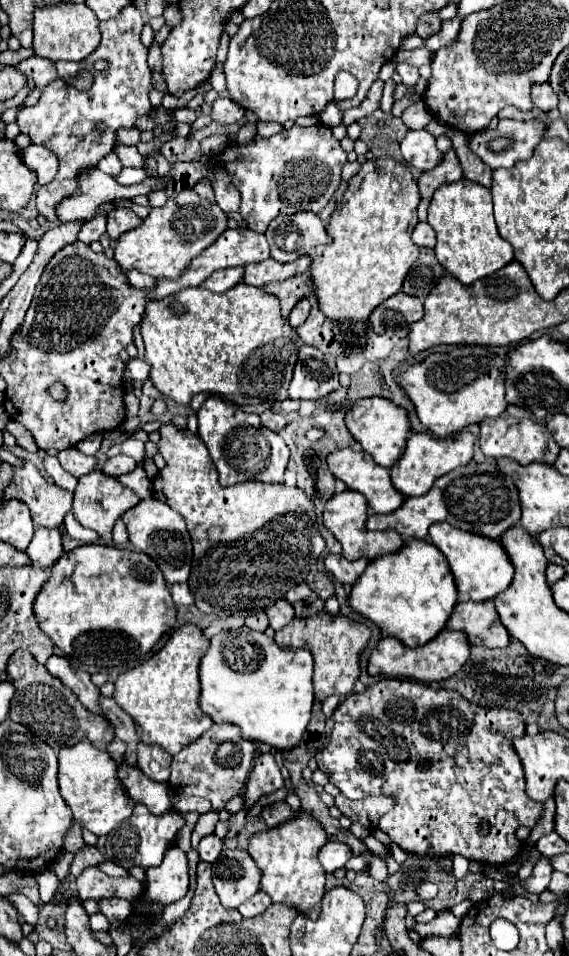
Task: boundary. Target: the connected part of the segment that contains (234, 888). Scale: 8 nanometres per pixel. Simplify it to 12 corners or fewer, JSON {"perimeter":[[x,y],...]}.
{"perimeter":[[248,852],[220,856],[212,880],[222,906],[238,908],[260,890]]}

